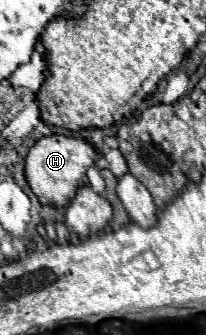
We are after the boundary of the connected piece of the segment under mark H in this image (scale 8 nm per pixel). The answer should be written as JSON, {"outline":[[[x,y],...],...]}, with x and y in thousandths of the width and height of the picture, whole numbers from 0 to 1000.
{"outline":[[[301,400],[214,406],[136,454],[126,490],[117,490],[117,525],[146,567],[175,579],[204,615],[320,621],[369,585],[369,567],[427,549],[417,507],[466,496],[466,472],[476,472],[466,448],[408,418],[301,406]]]}

